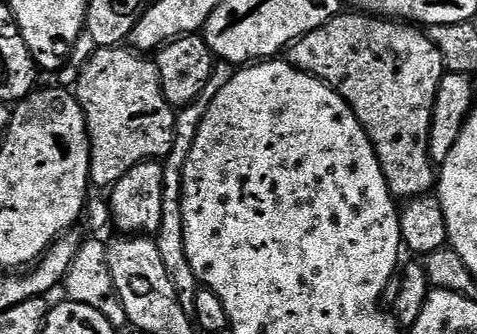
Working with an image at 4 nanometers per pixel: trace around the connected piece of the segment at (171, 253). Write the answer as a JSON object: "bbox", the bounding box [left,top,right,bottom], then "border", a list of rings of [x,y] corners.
{"bbox":[155,64,235,311],"border":[[[217,64],[213,68],[213,76],[207,82],[204,92],[190,106],[182,107],[177,114],[176,132],[173,137],[171,152],[164,159],[164,194],[163,194],[163,220],[159,220],[159,228],[155,235],[155,241],[159,248],[159,256],[163,256],[163,264],[167,264],[167,276],[177,289],[179,304],[183,308],[192,311],[195,308],[195,296],[199,289],[199,283],[191,264],[187,260],[187,248],[185,247],[185,229],[183,228],[183,208],[182,208],[182,176],[185,173],[186,158],[194,146],[195,136],[198,134],[198,128],[201,127],[209,105],[215,95],[224,88],[228,79],[235,73],[234,67],[229,64]]]}

